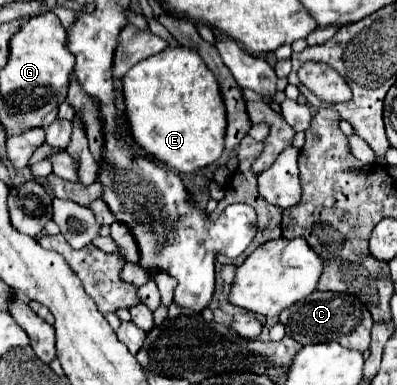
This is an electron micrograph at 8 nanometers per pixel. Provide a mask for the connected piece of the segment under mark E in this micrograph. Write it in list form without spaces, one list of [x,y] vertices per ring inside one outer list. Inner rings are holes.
[[[166,48],[128,70],[122,78],[126,122],[132,140],[160,164],[178,174],[196,172],[224,152],[226,114],[218,82],[196,50]]]

